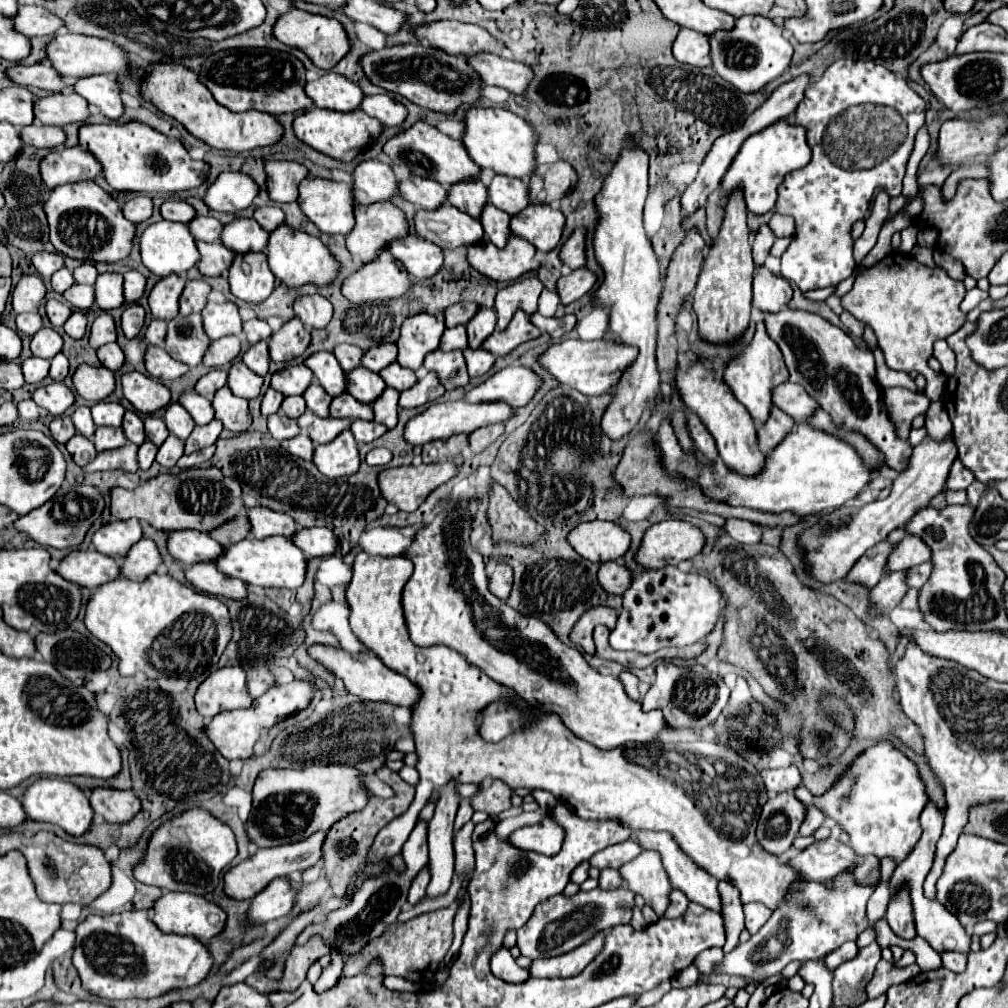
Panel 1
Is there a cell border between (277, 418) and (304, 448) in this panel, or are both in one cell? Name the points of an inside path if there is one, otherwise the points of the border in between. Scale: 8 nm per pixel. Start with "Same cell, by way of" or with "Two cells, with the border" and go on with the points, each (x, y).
Two cells, with the border (280, 442), (291, 439), (292, 437), (296, 437), (296, 435), (299, 435), (301, 432)

